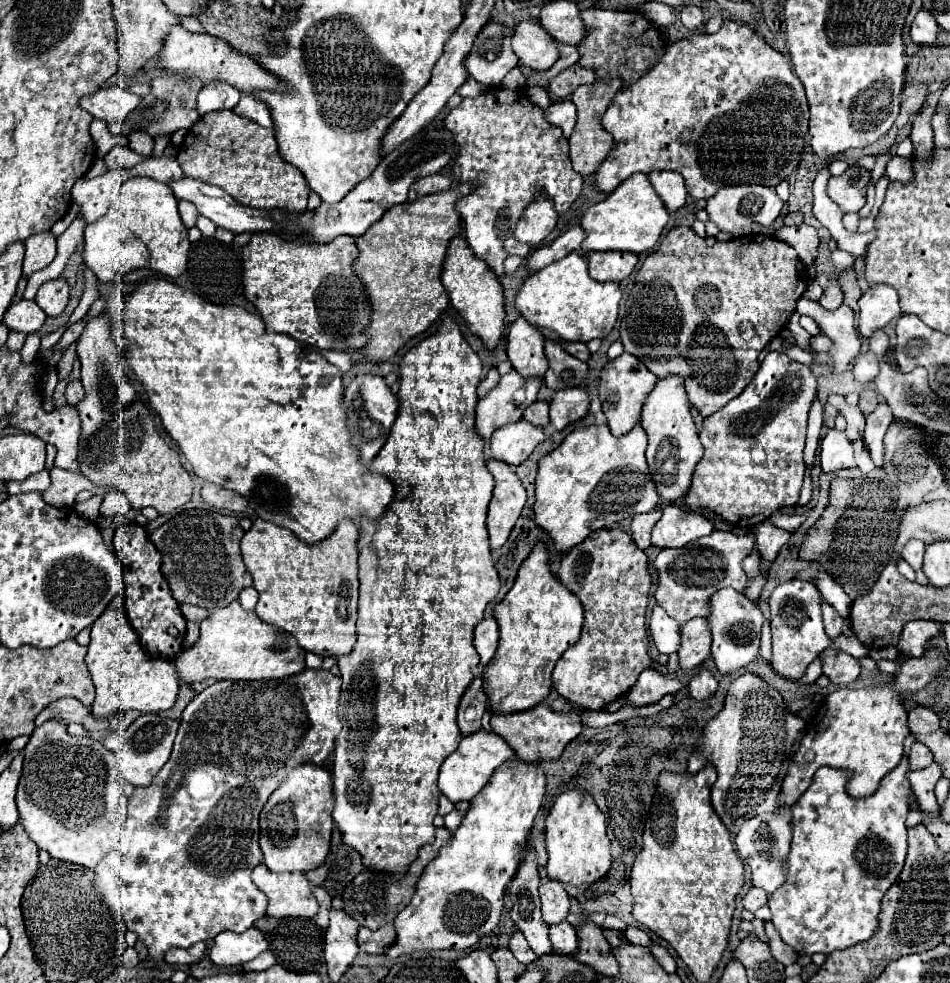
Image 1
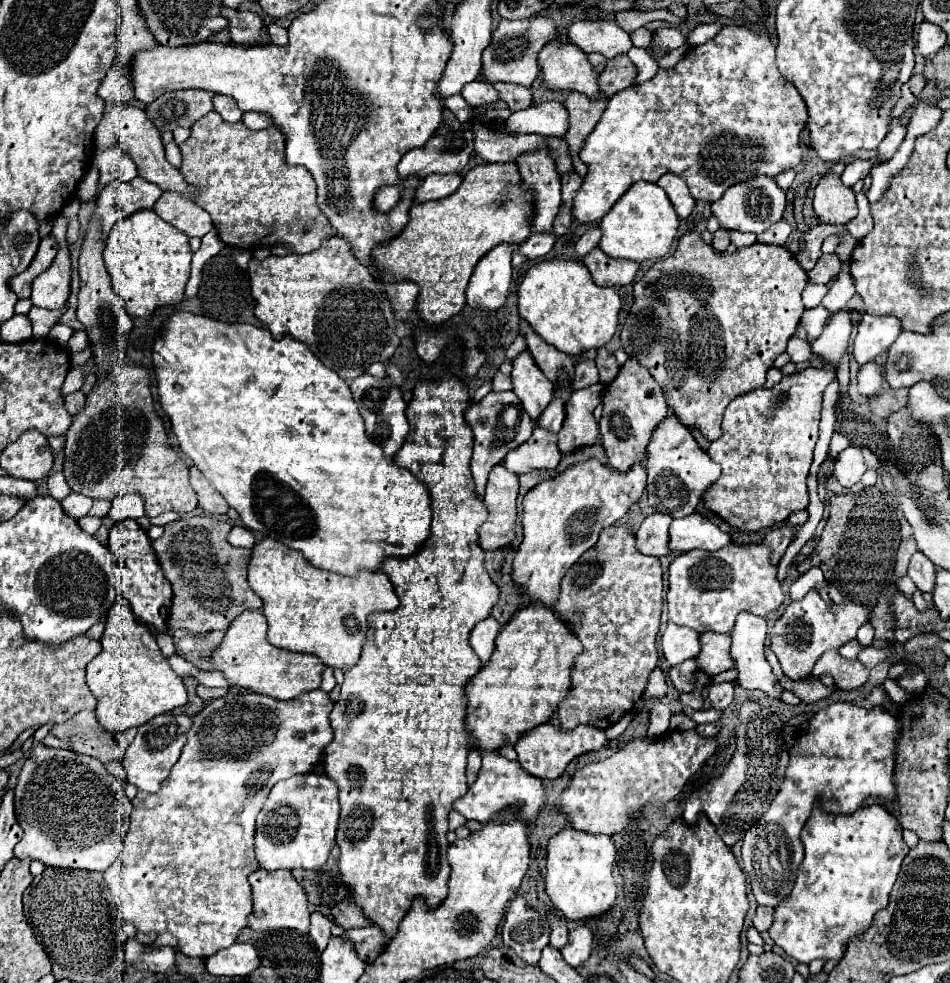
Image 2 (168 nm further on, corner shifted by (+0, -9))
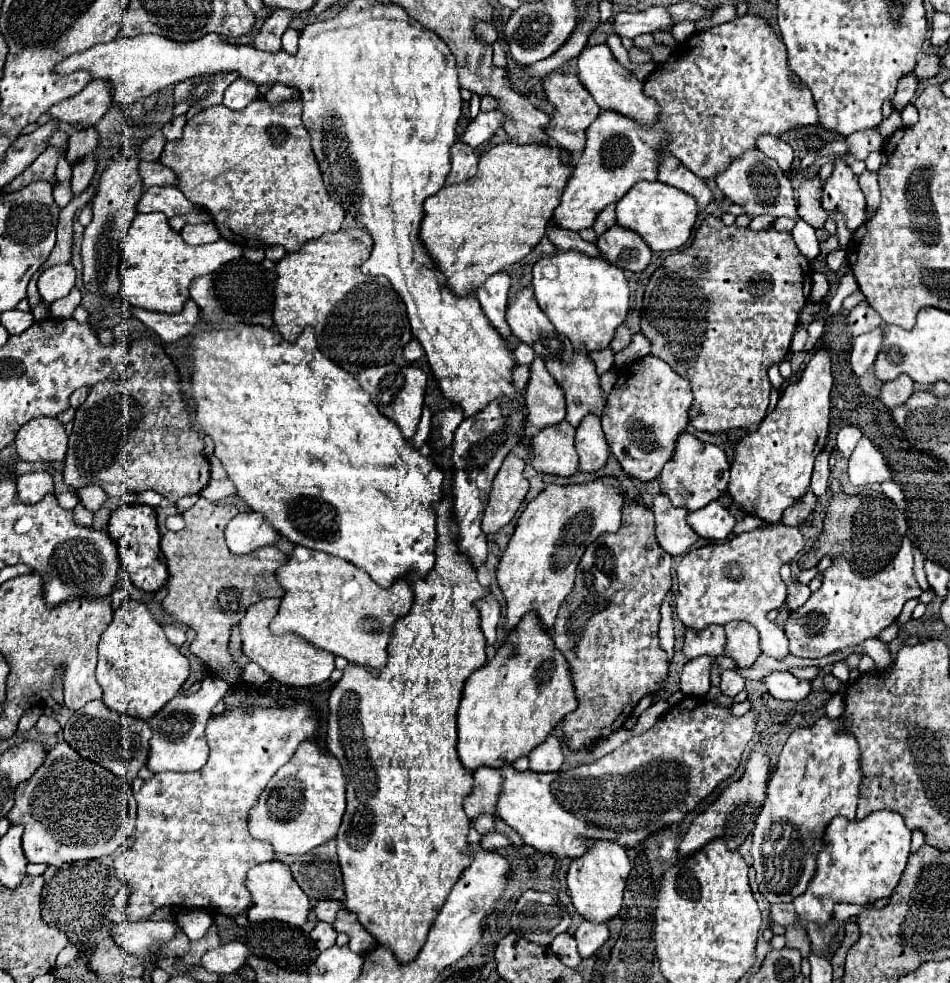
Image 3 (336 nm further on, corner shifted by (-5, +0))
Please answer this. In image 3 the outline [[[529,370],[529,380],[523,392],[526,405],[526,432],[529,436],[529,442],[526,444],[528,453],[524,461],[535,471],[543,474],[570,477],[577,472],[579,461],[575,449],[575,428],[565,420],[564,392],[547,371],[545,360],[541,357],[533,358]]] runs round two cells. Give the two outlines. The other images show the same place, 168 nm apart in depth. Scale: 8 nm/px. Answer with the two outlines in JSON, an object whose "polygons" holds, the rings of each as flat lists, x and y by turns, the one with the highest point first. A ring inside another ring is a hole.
{"polygons":[[[533,358,529,366,529,380,524,388,526,432,532,436,548,425,564,421,566,402,564,392,546,369,545,360]],[[566,420,538,430,529,437,525,462,543,474,570,477,579,467,575,428]]]}

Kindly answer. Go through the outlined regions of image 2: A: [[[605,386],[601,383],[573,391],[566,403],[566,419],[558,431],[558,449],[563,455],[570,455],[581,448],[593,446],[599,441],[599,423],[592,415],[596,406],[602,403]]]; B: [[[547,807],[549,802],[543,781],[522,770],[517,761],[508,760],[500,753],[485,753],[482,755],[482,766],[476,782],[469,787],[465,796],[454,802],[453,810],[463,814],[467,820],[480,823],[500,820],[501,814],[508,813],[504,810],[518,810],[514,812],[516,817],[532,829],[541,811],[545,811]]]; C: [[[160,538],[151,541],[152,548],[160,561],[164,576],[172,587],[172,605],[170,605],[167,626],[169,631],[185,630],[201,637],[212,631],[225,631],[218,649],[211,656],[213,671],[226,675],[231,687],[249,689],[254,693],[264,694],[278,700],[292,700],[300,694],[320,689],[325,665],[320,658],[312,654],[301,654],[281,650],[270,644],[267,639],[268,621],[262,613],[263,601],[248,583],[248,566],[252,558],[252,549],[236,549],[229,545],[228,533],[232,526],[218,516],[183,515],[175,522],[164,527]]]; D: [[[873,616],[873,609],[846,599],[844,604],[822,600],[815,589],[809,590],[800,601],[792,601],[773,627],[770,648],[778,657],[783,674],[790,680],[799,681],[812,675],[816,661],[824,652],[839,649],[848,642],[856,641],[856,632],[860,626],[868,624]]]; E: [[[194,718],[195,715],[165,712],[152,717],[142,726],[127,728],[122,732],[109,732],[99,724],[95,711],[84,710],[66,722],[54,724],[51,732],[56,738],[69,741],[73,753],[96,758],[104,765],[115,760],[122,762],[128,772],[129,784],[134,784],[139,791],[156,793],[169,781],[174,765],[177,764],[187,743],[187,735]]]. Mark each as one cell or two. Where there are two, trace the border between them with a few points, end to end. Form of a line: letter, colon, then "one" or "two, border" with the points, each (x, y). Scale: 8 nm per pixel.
A: one
B: one
C: two, border (260, 610), (245, 609), (230, 623), (225, 631)
D: one
E: two, border (137, 727), (131, 744), (122, 761)

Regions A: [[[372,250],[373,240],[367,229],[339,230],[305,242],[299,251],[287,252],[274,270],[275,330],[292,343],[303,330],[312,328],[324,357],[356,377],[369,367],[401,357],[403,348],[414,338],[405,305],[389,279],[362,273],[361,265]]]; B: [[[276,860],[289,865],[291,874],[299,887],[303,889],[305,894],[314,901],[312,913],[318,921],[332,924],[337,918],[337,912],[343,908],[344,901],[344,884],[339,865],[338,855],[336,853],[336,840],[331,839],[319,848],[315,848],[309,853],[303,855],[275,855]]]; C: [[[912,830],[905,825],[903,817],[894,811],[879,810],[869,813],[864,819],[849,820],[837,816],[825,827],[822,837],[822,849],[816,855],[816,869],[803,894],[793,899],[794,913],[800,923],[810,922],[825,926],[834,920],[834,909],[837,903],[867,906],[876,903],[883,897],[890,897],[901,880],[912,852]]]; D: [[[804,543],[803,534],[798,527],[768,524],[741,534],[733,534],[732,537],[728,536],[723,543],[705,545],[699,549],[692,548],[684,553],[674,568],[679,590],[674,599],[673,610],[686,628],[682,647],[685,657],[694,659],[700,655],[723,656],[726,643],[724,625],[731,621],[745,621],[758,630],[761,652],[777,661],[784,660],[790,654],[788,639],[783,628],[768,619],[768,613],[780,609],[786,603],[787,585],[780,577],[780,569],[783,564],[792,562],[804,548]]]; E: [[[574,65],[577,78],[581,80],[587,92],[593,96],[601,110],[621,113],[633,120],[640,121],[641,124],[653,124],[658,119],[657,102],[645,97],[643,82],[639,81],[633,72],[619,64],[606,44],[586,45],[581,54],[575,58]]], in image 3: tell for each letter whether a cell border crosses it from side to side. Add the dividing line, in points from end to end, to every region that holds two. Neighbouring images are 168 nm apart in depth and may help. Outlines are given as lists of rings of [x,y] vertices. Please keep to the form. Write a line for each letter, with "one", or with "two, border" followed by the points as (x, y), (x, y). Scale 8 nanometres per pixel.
A: one
B: two, border (314, 901), (316, 899), (337, 899), (341, 902)
C: one
D: two, border (723, 626), (712, 623), (699, 630), (691, 627), (686, 628)
E: one

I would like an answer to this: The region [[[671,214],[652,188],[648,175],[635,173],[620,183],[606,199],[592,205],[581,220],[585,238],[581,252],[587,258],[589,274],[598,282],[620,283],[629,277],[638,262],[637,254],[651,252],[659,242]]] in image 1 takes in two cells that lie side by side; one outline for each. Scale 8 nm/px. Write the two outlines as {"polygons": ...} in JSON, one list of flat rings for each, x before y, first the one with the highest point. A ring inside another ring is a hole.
{"polygons":[[[635,173,620,183,606,199,583,213,581,229,585,238,581,242,581,252,585,257,595,252,651,252,657,246,662,230,671,223,668,217,671,214,652,188,648,175]],[[595,252,586,258,590,277,598,282,620,283,638,262,637,254,630,252]]]}

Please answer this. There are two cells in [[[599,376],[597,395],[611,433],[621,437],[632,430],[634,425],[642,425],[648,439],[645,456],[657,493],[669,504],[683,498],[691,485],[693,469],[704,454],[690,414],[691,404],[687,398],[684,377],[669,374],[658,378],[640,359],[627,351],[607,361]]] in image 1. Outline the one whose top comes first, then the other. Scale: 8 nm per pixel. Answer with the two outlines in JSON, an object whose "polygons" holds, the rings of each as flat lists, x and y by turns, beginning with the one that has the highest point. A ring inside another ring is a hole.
{"polygons":[[[627,351,607,361,599,376,597,395,602,402,602,411,608,420,607,425,615,437,621,437,628,433,628,430,632,430,634,425,639,424,646,394,653,389,653,385,659,378,650,372,640,359]],[[669,374,657,379,653,389,646,394,639,419,648,439,645,454,648,468,651,468,657,493,669,504,683,498,688,492,693,469,704,454,690,409,684,377]]]}

